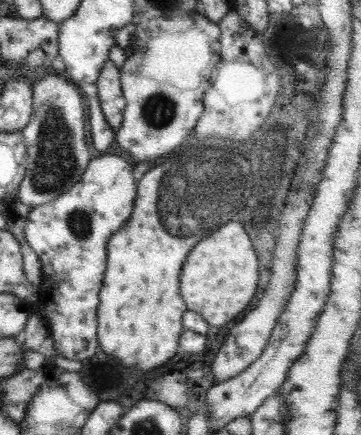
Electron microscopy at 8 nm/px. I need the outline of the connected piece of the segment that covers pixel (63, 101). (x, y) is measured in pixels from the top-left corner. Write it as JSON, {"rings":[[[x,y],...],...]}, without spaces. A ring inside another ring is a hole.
{"rings":[[[57,67],[33,83],[33,107],[22,136],[26,145],[26,174],[17,190],[18,199],[30,208],[46,205],[69,191],[82,177],[90,159],[86,145],[85,102],[78,83]]]}

